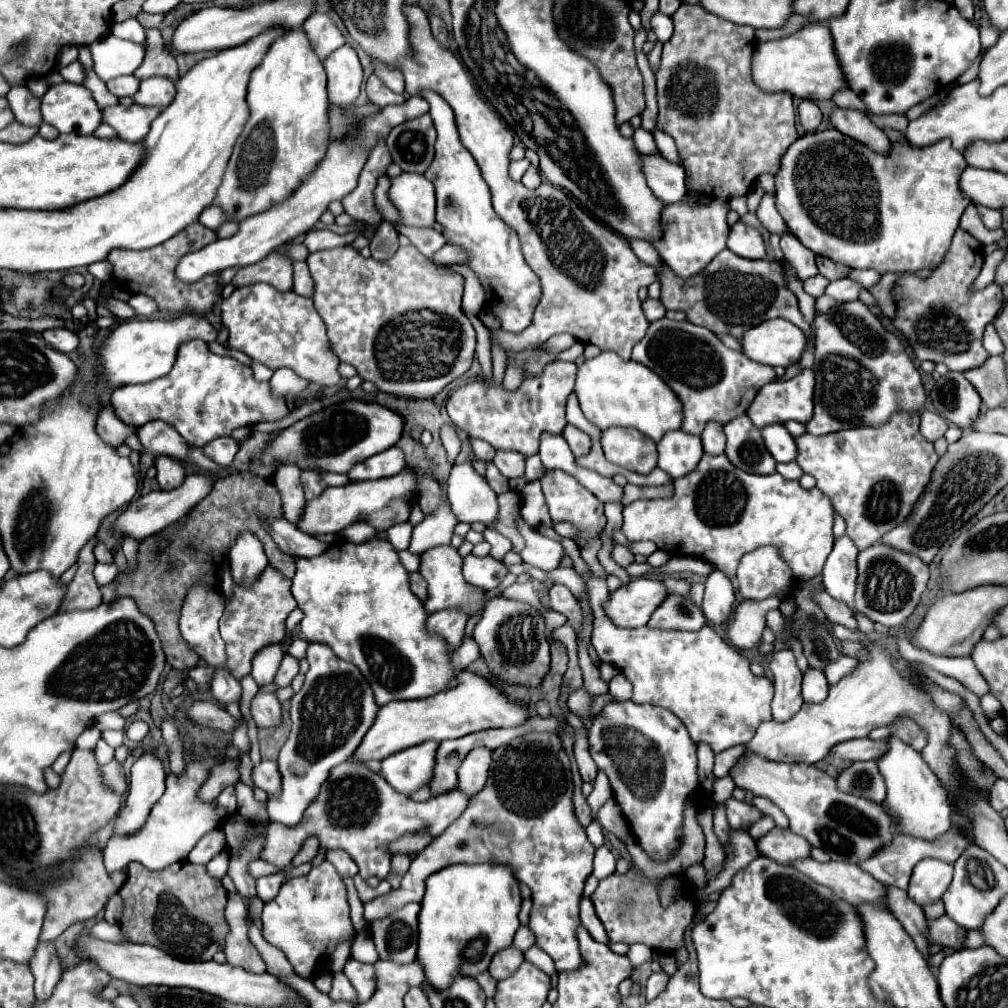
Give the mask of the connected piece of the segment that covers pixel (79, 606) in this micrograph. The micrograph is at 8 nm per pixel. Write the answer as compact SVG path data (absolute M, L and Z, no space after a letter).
M95 538L81 550L79 554L79 570L75 574L75 578L71 580L71 584L67 586L65 598L59 606L59 612L67 612L67 610L89 610L95 606L103 604L101 598L101 590L93 578L93 568L97 564L95 556L93 556L93 546L95 546Z

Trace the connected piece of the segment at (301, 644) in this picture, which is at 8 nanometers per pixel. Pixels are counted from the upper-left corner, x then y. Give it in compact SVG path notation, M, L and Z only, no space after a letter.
M295 638L295 640L291 640L291 644L289 644L289 654L291 656L295 656L295 658L303 658L305 656L305 650L307 650L307 646L309 646L309 642L307 640L301 640L301 638Z

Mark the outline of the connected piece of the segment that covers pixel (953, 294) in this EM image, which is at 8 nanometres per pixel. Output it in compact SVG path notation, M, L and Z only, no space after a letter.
M959 228L943 262L929 278L923 280L919 276L905 274L895 282L899 302L893 324L907 336L919 360L931 360L935 364L943 362L953 372L965 372L973 370L975 366L983 366L983 362L989 358L981 344L983 330L1001 310L1003 296L1001 288L995 284L989 284L981 292L969 292L969 286L977 278L981 266L983 244Z

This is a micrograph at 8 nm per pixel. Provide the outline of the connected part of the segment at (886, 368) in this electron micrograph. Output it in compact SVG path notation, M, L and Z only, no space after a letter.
M827 294L815 300L815 412L809 420L809 434L821 436L859 426L881 426L895 412L921 412L927 400L921 376L907 356L901 340L883 328L881 320L861 300L839 304Z

